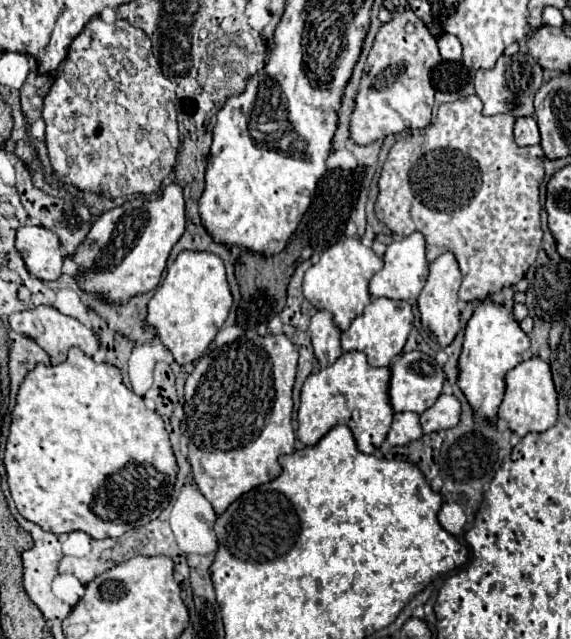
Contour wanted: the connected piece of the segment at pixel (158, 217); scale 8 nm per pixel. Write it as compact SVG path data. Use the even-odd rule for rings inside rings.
M168 184L158 198L136 196L118 208L104 212L92 226L86 246L78 250L74 262L82 268L78 278L86 292L100 294L106 302L126 302L128 298L150 292L160 284L172 246L186 230L184 188Z

